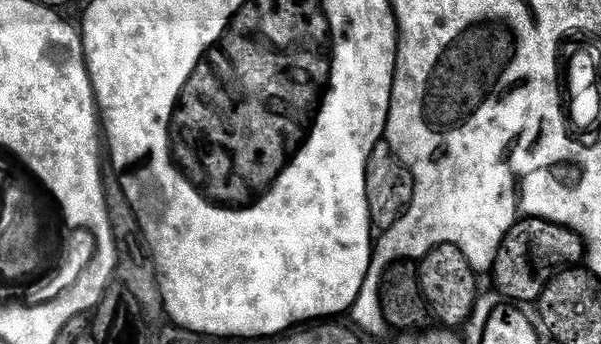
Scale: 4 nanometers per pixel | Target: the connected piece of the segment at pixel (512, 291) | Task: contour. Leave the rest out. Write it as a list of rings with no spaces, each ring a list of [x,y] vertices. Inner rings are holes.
[[[524,217],[503,236],[495,255],[495,285],[508,297],[508,302],[538,302],[541,291],[551,280],[557,267],[575,267],[584,260],[585,246],[571,229],[564,225],[552,225],[540,217]]]

